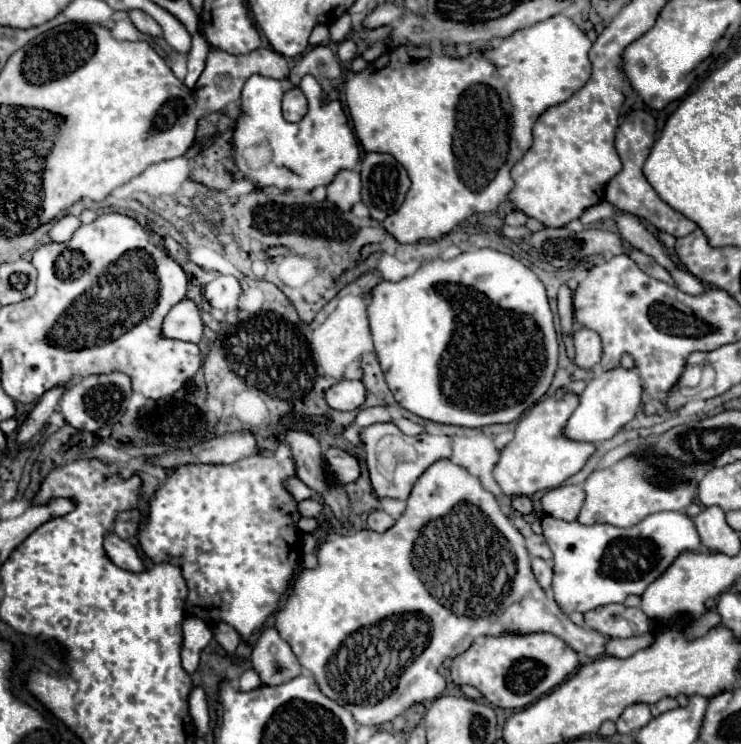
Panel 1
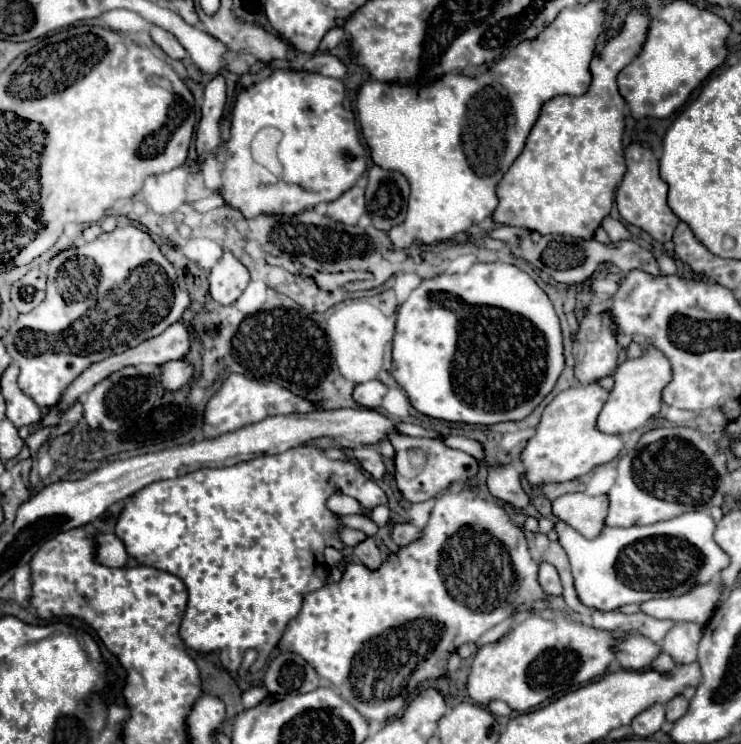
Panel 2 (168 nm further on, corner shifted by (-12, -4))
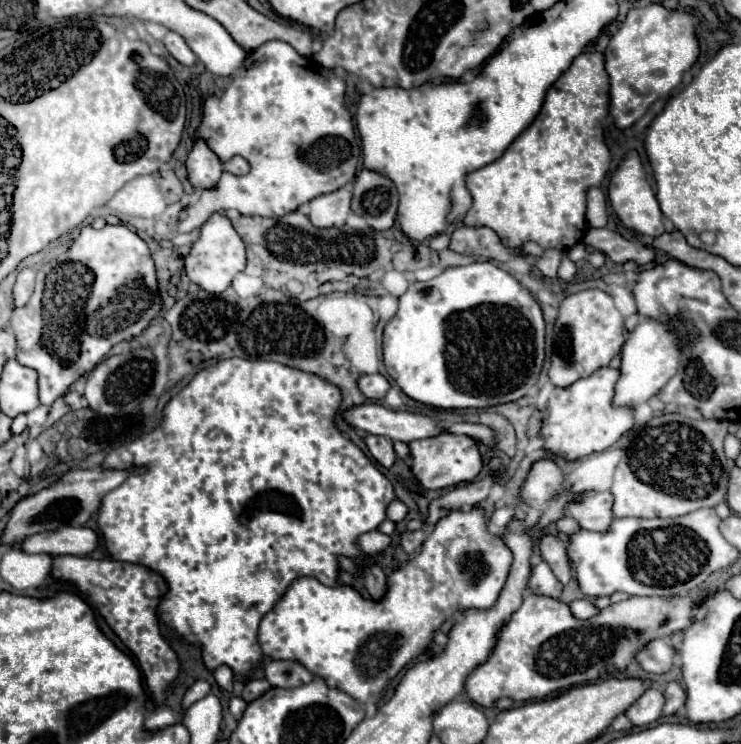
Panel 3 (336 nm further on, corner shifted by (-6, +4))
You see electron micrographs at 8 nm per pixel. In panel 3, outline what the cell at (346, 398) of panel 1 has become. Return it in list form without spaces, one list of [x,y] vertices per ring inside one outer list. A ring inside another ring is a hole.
[[[374,373],[374,375],[362,375],[358,379],[358,389],[368,397],[368,399],[382,399],[388,391],[390,383],[380,375],[380,373]]]

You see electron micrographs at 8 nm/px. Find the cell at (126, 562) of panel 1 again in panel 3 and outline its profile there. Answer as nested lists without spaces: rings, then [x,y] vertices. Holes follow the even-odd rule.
[[[90,527],[56,529],[50,533],[38,533],[22,543],[26,553],[48,553],[48,555],[88,555],[100,543],[100,537]]]

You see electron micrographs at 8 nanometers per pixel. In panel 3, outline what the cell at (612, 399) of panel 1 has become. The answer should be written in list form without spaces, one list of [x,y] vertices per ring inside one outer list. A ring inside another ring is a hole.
[[[642,319],[638,327],[628,335],[620,353],[622,363],[620,363],[620,377],[614,387],[614,399],[612,399],[614,407],[634,409],[640,403],[646,403],[650,397],[654,397],[660,391],[660,387],[664,387],[666,381],[674,377],[678,367],[678,343],[674,341],[670,327],[672,325]]]

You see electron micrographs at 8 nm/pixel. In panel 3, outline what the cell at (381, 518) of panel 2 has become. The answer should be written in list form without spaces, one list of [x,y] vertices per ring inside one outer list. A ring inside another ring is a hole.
[[[392,501],[392,503],[386,507],[386,519],[394,521],[394,523],[402,521],[402,519],[406,517],[406,513],[408,513],[408,509],[406,509],[406,505],[400,503],[400,501]]]

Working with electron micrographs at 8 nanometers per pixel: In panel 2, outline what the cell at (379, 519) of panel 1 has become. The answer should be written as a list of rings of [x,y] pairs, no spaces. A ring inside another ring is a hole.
[[[398,523],[398,525],[394,525],[392,541],[394,541],[398,547],[404,547],[404,545],[410,545],[412,541],[420,539],[420,533],[422,533],[422,529],[414,527],[412,523]]]

